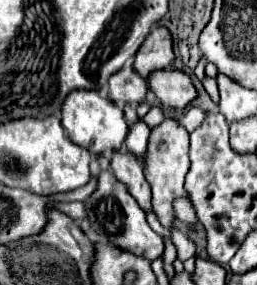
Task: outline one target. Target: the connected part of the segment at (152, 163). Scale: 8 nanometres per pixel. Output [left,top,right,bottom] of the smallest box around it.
[145,119,195,262]

